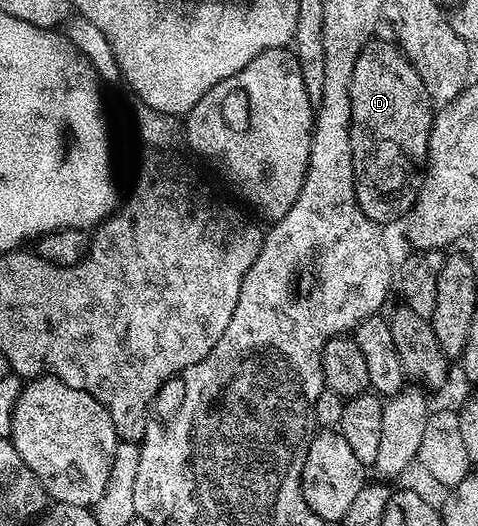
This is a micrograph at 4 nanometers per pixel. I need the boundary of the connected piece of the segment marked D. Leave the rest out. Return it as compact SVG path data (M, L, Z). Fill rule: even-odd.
M374 39L363 47L359 59L355 59L355 75L351 75L351 159L355 175L355 195L363 215L376 225L388 227L392 221L406 216L417 202L417 191L429 159L429 132L435 116L434 106L423 87L423 79L415 71L405 54L392 40Z

